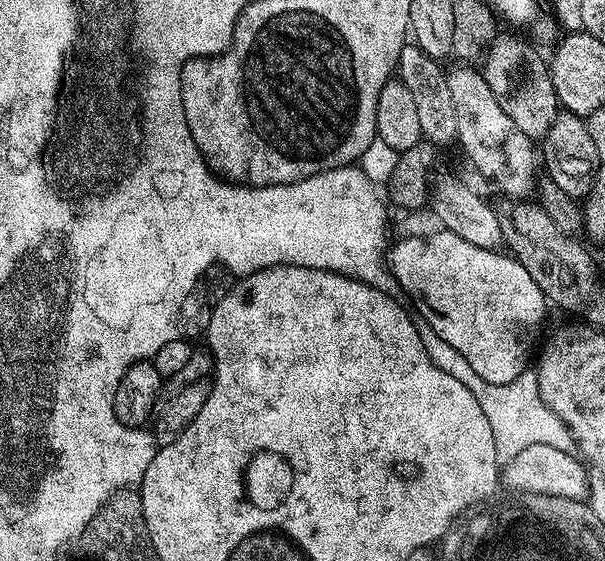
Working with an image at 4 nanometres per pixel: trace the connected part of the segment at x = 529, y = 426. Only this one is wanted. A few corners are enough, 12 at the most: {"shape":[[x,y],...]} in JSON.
{"shape":[[429,324],[422,346],[438,370],[478,398],[494,450],[510,461],[536,443],[566,452],[574,438],[542,402],[535,371],[483,381]]}

